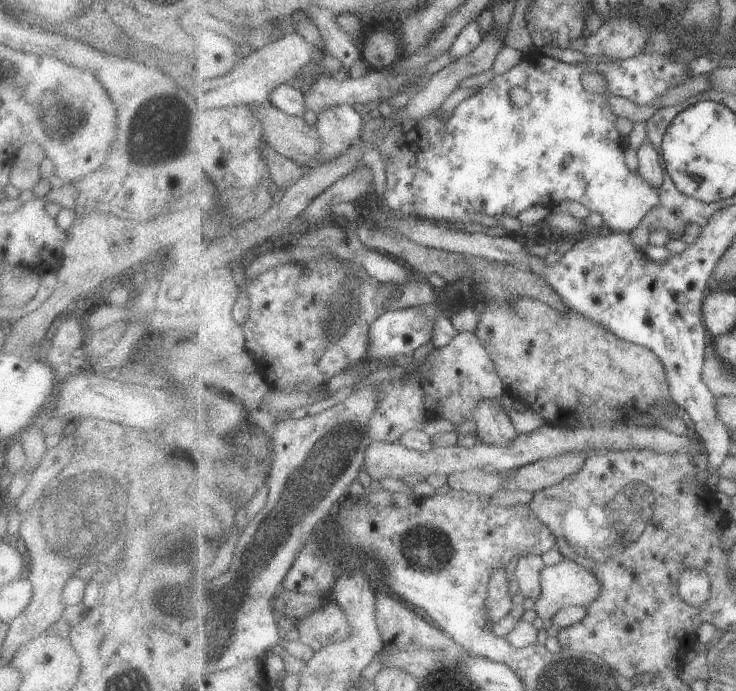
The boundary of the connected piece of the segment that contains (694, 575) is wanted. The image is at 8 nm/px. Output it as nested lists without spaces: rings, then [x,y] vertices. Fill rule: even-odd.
[[[688,568],[680,580],[680,590],[688,604],[695,607],[707,605],[713,593],[712,576],[700,568]]]

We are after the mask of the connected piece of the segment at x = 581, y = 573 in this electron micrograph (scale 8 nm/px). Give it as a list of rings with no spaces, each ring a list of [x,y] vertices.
[[[571,558],[564,559],[558,564],[550,564],[544,568],[542,572],[544,594],[542,598],[534,604],[535,616],[542,617],[543,620],[551,621],[555,618],[555,614],[565,606],[590,606],[592,602],[596,602],[604,590],[604,582],[594,570],[586,568],[578,561]]]

